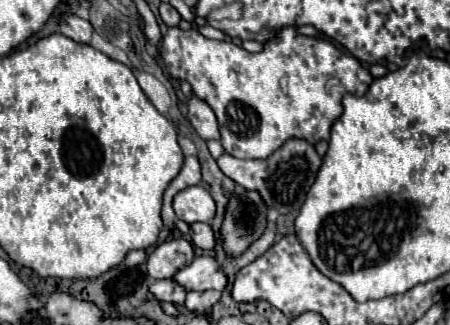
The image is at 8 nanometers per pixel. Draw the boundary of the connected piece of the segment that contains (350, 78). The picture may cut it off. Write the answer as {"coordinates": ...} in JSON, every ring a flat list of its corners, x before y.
{"coordinates":[[171,27,163,37,159,51,169,75,177,81,187,81,193,87,193,93,215,111,221,143,229,155,239,159,265,159,289,137,301,137,313,145,321,139,327,139,333,121,341,115,343,95,347,91,365,95,373,81,371,73,355,57,337,49,327,39,305,37,297,33,295,27,283,27,275,31,275,37,265,41,263,51,259,53,249,53,231,41,211,41,195,29,183,31,179,27]]}

